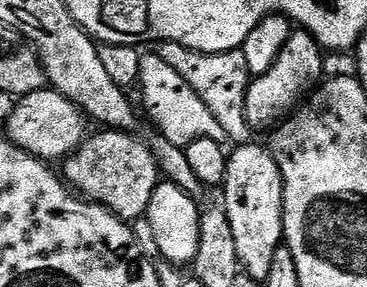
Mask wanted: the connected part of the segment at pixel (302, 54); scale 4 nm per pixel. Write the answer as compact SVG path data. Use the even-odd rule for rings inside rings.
M301 28L293 31L286 46L282 48L282 53L275 60L274 66L266 74L255 77L250 83L245 102L245 114L248 125L253 131L273 129L276 123L287 117L297 107L296 102L300 96L302 95L302 98L321 81L324 68L322 55L324 55L323 48L309 32Z

